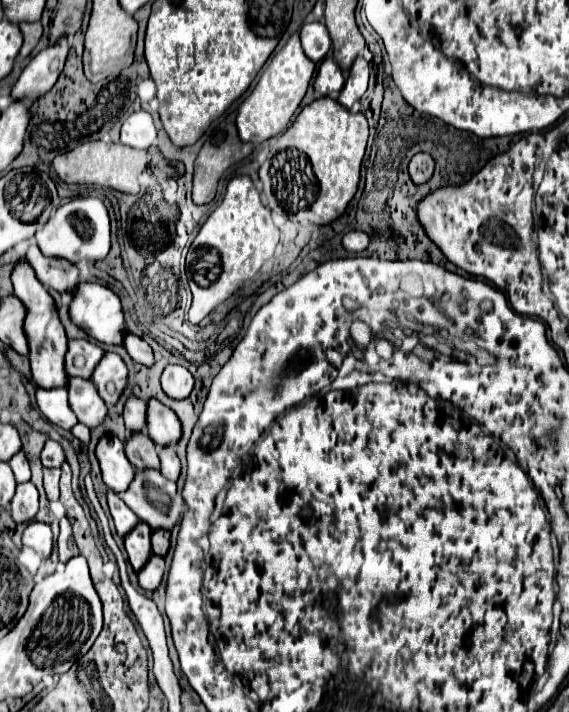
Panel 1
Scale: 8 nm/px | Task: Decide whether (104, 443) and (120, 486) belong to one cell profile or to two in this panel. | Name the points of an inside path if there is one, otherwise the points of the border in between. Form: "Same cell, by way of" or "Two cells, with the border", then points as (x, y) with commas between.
Same cell, by way of (120, 465)

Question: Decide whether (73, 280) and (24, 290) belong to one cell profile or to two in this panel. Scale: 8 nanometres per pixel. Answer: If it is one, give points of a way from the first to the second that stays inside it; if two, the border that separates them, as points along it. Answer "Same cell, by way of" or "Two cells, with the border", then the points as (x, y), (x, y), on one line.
Two cells, with the border (25, 257), (27, 259), (27, 262), (33, 267), (33, 270), (35, 271), (37, 278), (48, 289)

